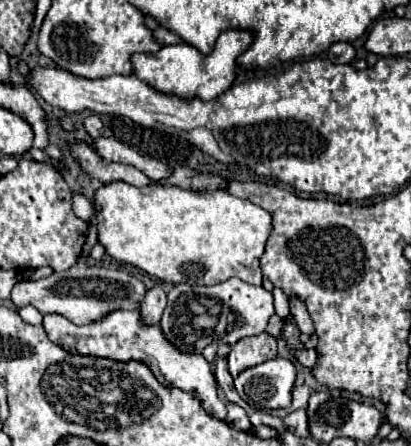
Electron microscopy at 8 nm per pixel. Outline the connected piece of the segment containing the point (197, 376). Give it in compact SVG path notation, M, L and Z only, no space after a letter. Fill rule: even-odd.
M113 311L107 317L103 317L101 321L95 321L91 325L75 325L65 317L43 317L43 327L47 337L61 345L65 351L69 353L81 353L81 355L95 355L95 357L109 357L115 361L129 361L129 359L137 359L143 361L151 367L151 371L155 373L155 377L159 379L159 383L163 385L173 385L179 387L183 391L197 391L205 411L217 419L225 419L227 417L227 409L225 403L219 401L217 397L217 389L215 389L215 377L211 375L211 365L203 359L203 355L197 353L181 353L177 351L161 333L161 329L155 327L147 327L139 323L139 311Z

